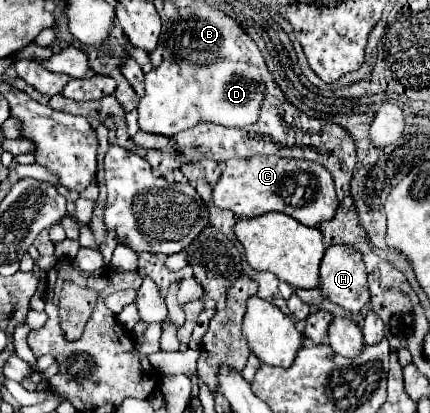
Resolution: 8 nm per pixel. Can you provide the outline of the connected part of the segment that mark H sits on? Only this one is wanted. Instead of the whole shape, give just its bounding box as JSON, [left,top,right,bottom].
[319,246,369,314]

